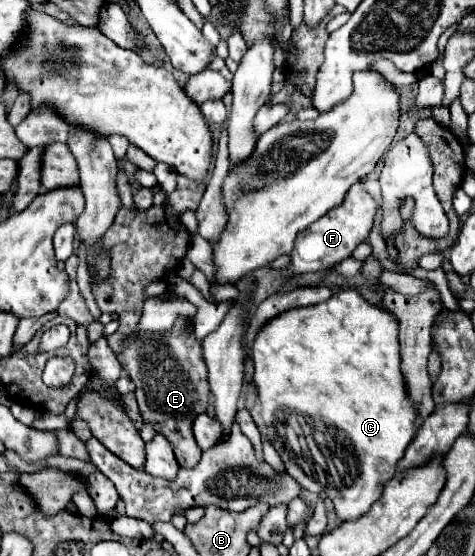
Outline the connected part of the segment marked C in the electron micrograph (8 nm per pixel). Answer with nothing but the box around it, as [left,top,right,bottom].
[251,288,415,520]

